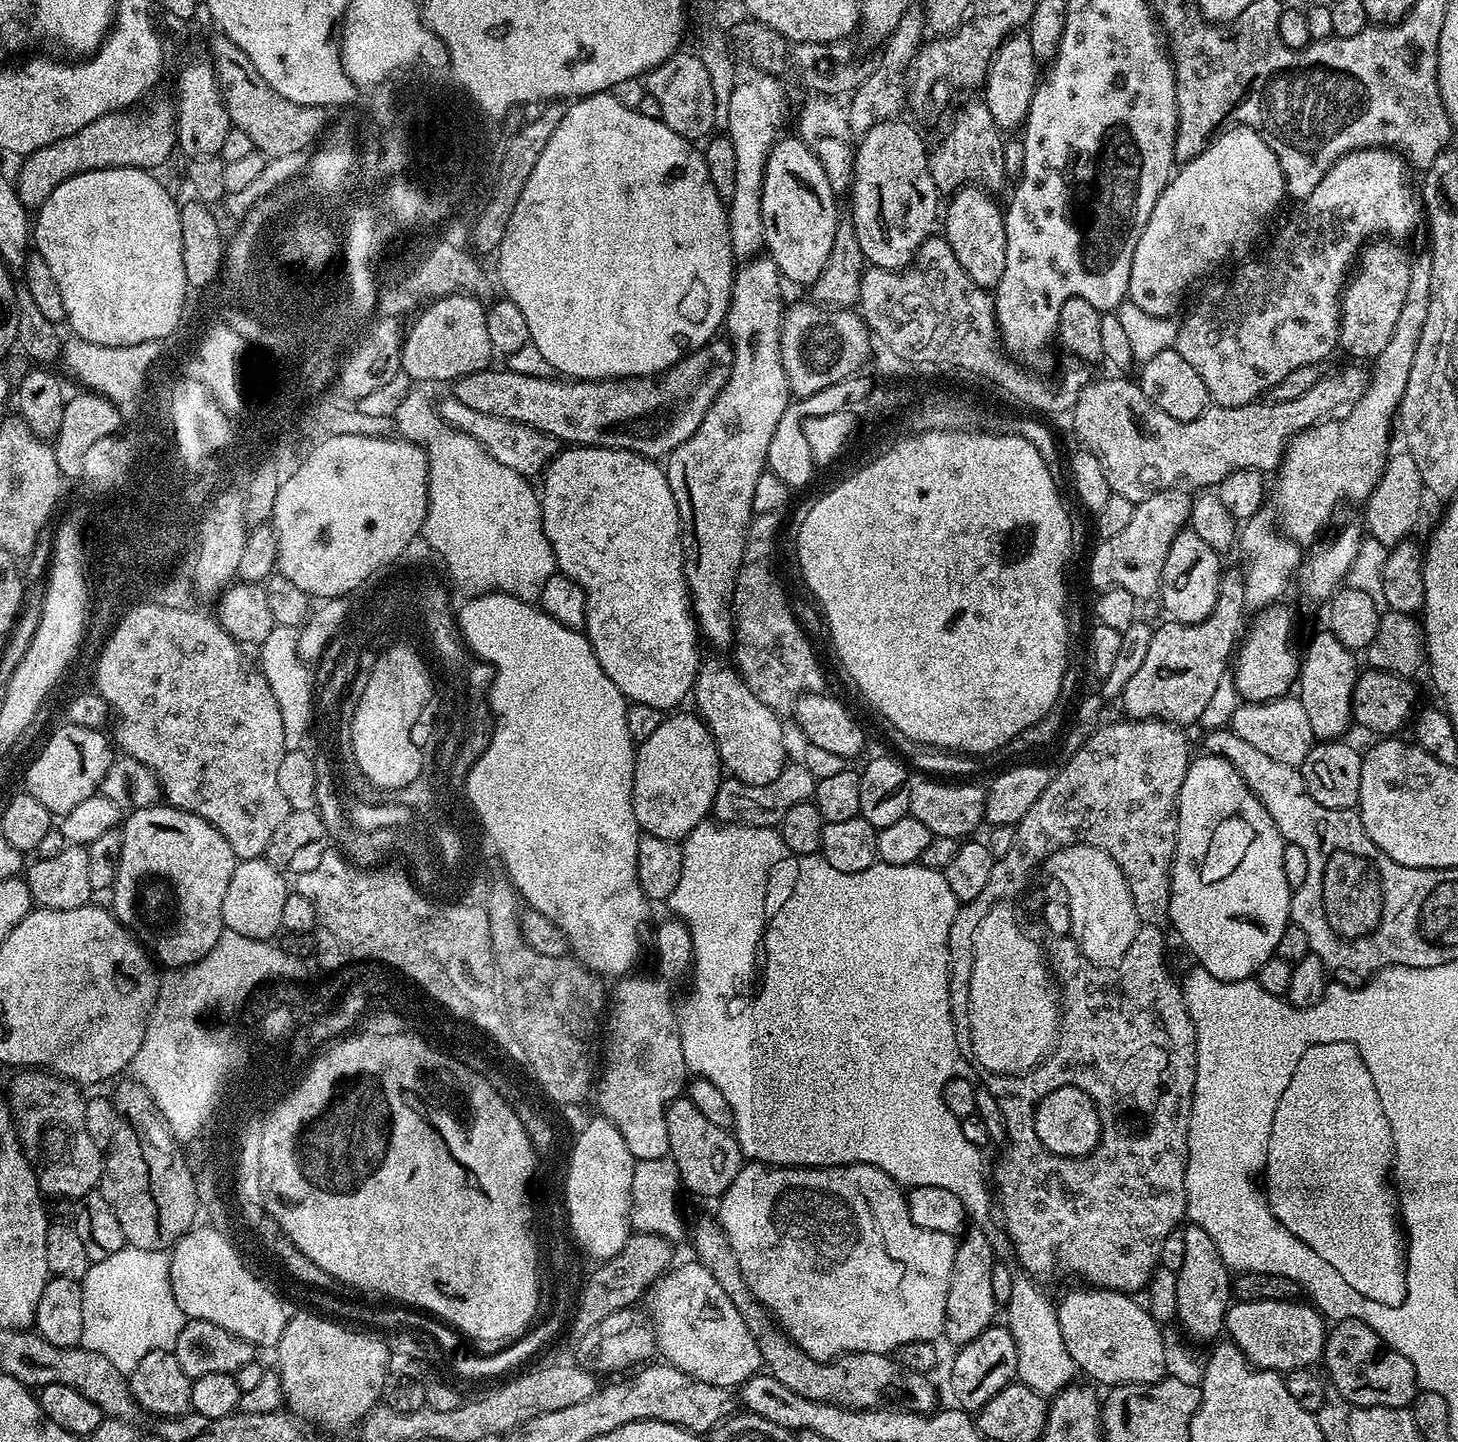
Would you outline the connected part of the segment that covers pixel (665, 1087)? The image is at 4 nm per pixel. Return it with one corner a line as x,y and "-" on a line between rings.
668,918
656,928
656,972
660,976
629,974
617,979
616,989
610,992
606,1028
612,1033
606,1036
606,1055
598,1076
599,1115
630,1138
637,1161
663,1160
668,1156
666,1112
675,1100
681,1099
690,1076
682,1054
678,1004
672,1001
672,984
668,980
685,979
691,966
690,930
683,920

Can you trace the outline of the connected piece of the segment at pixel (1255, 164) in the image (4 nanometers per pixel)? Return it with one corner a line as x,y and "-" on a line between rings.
1232,126
1227,130
1221,131
1209,143
1208,147
1202,150
1202,154
1198,154
1193,160
1187,161
1183,165
1184,168
1175,173
1169,179
1168,185
1162,190
1162,194
1158,198
1158,202
1154,202
1154,210
1150,210
1150,218
1146,222
1146,226
1142,230
1142,238
1138,238
1138,246
1134,250
1134,262
1130,266
1130,282
1128,283
1128,295
1131,303
1142,306
1142,310
1146,310
1146,314
1154,314
1155,316
1172,316
1175,308
1179,306
1180,299
1184,296
1184,291
1195,282
1199,276
1204,276
1211,270
1215,264
1220,264
1232,251
1240,252
1243,248
1248,248
1260,236
1260,231
1264,228
1264,223
1271,218
1276,212
1276,207
1283,200
1286,200
1286,185
1284,182
1284,171
1280,165
1279,158
1274,154
1274,150
1267,145
1266,141
1260,137
1255,128
1247,126

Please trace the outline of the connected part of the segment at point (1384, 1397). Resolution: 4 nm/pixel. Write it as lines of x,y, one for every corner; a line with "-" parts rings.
1341,1320
1331,1325
1324,1341
1322,1368
1331,1387
1352,1408
1408,1408
1418,1391
1410,1358
1398,1354
1366,1322

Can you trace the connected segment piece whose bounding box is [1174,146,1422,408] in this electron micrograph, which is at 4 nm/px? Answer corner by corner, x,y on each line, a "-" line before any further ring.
1377,146
1374,148
1356,148
1352,152
1347,152
1342,158
1332,161
1330,170
1322,178
1322,182
1314,187
1314,192
1308,197
1301,199
1296,209
1288,216
1288,221
1280,228
1281,240
1276,240
1257,260
1248,260
1245,264
1240,264
1232,272
1229,280
1220,280
1188,313
1185,314
1184,320
1179,321
1180,329
1176,335
1176,343
1174,345
1178,354
1182,354
1182,358
1186,358
1186,362
1190,362
1190,366
1194,366
1194,370
1198,370
1202,382
1206,382
1206,390
1208,391
1211,403
1221,408
1233,408
1234,406
1242,406
1243,404
1251,404
1259,401
1260,396
1267,393
1278,382
1282,382
1282,378
1286,378
1286,374
1290,374
1290,370
1298,370
1298,366
1303,364
1317,365
1320,360
1330,355
1332,347
1337,347
1340,338
1340,298
1344,294
1344,285
1348,283
1348,277
1353,271
1354,265
1360,255
1360,249
1365,243
1373,238
1388,237
1401,238
1400,236
1408,236
1416,228
1420,216
1422,220
1422,200
1412,189
1412,172
1409,161
1405,159
1399,151
1393,150
1388,146

